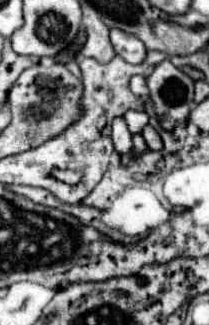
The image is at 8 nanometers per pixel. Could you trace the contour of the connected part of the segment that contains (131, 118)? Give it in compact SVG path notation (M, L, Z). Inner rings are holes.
M130 110L128 114L124 114L124 120L128 124L128 130L132 134L140 134L142 128L148 124L148 114L146 112L136 112L136 110Z

